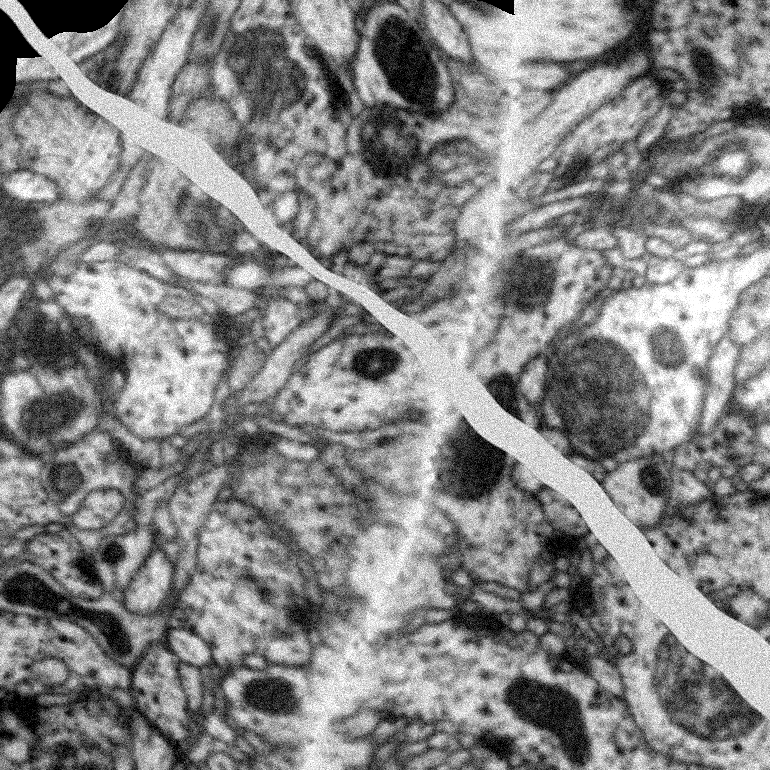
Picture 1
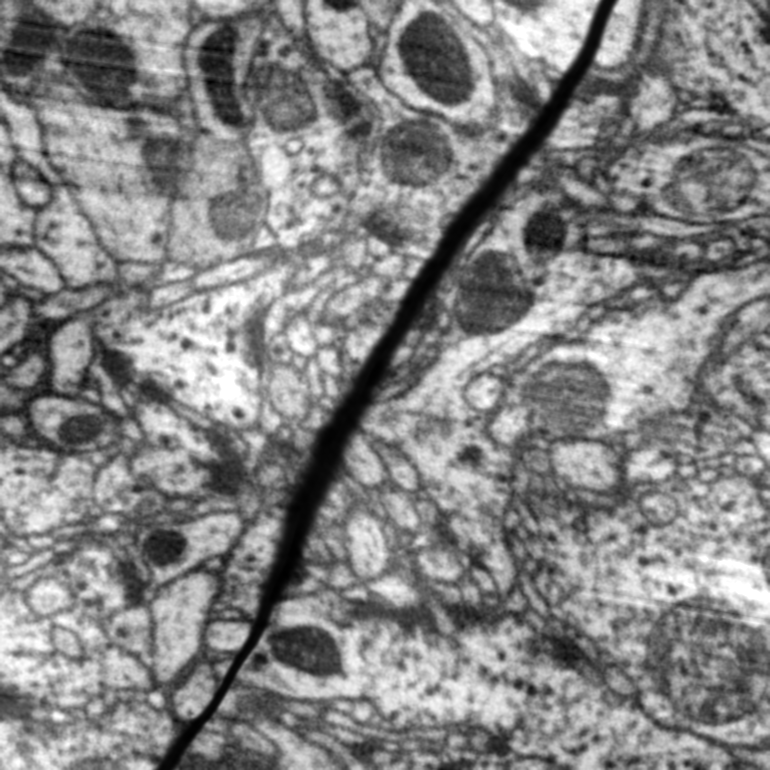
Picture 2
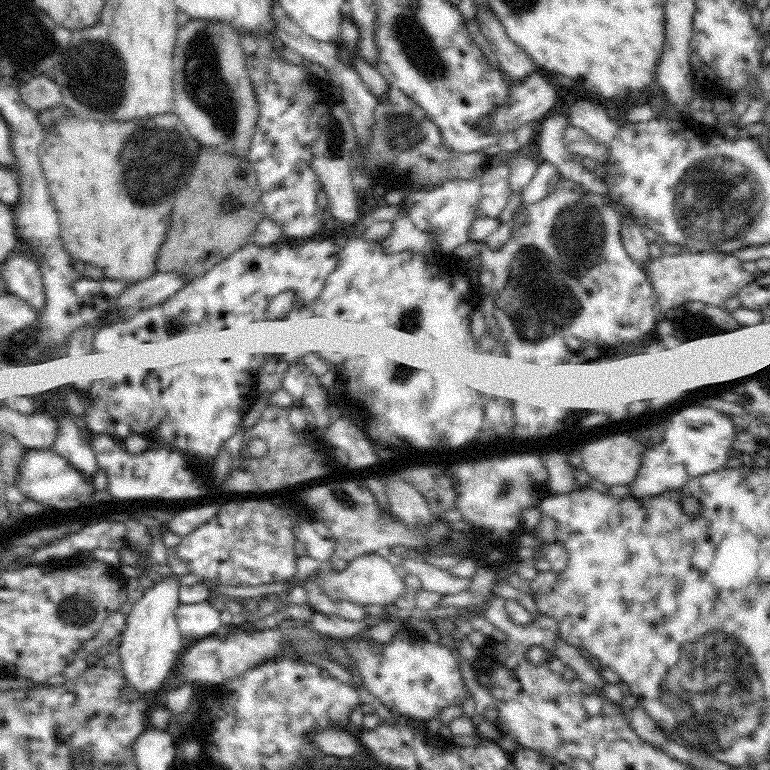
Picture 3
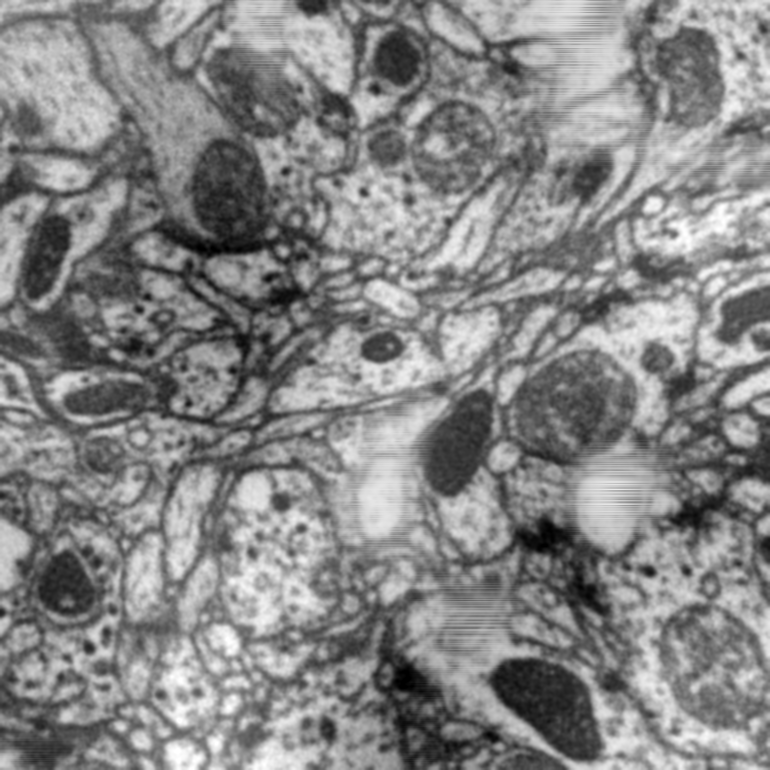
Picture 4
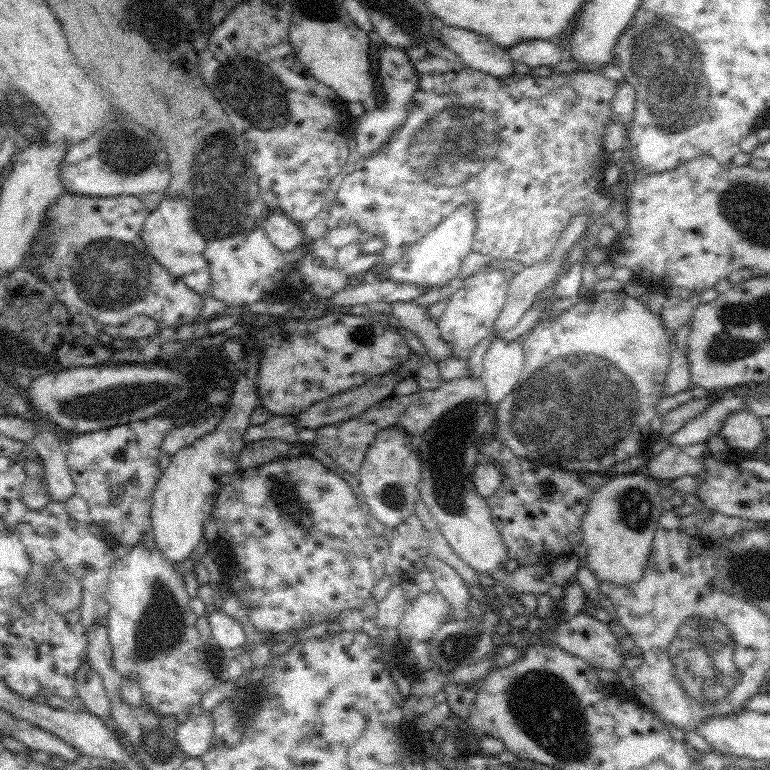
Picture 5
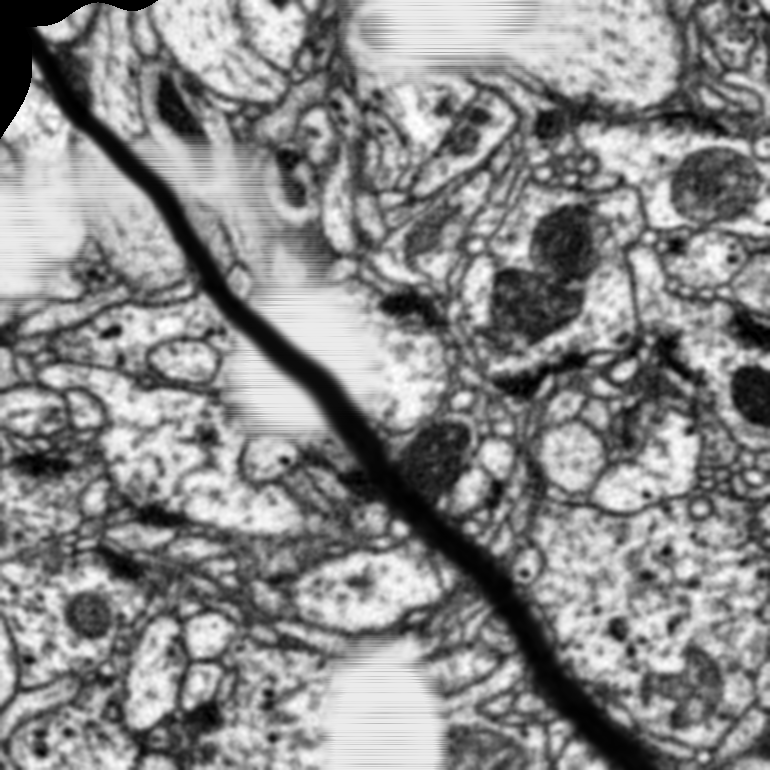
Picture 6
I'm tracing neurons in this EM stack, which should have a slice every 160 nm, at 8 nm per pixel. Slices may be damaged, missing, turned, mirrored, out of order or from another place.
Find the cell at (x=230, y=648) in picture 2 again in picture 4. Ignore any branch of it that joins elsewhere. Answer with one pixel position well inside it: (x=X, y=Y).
(x=223, y=639)

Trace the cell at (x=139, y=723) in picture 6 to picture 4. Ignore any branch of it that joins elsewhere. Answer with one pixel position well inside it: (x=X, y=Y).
(x=191, y=496)

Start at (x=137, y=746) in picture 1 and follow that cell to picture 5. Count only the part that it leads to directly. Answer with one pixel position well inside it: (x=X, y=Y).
(x=195, y=737)

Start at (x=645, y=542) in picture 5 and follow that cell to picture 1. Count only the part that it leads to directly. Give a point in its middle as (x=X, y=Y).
(x=639, y=492)

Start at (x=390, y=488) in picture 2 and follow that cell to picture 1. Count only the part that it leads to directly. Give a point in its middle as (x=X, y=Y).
(x=423, y=592)

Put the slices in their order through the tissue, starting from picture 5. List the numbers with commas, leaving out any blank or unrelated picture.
5, 4, 1, 2, 3, 6

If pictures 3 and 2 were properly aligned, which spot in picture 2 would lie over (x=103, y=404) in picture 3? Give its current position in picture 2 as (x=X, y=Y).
(x=111, y=368)

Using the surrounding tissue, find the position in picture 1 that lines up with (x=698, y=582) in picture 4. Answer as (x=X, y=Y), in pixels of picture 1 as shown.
(x=729, y=571)

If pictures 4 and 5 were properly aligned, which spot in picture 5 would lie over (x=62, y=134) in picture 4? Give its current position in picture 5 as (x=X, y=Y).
(x=62, y=138)

